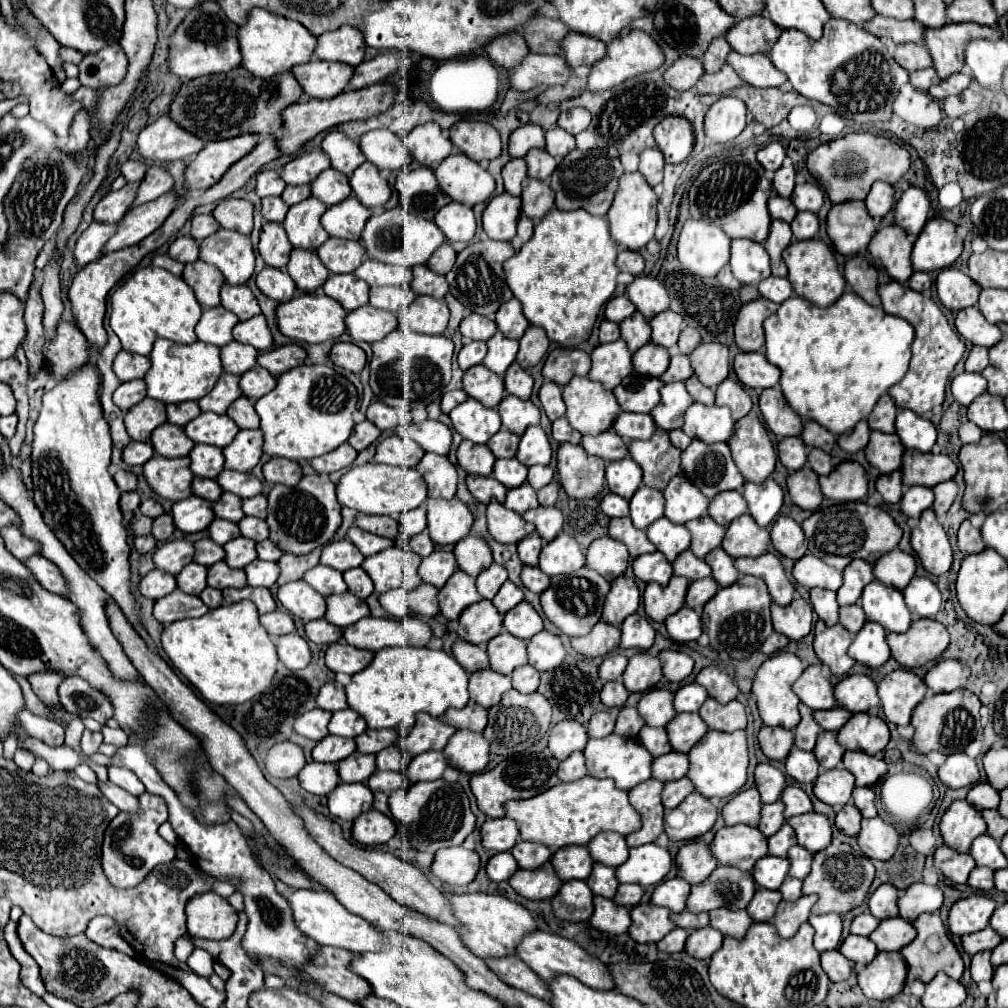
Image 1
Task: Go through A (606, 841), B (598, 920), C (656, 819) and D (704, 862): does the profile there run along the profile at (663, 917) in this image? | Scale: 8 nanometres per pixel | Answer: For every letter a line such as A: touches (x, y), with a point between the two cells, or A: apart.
A: apart
B: touches (630, 918)
C: apart
D: apart

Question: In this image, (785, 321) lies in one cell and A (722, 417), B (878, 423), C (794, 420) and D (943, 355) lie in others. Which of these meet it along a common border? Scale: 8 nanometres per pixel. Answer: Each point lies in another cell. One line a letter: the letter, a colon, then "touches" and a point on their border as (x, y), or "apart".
A: apart
B: touches (875, 404)
C: touches (789, 404)
D: touches (910, 345)

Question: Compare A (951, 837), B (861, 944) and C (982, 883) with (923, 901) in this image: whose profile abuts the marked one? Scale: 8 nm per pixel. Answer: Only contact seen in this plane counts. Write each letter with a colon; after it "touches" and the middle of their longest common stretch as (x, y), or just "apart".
A: apart
B: apart
C: apart

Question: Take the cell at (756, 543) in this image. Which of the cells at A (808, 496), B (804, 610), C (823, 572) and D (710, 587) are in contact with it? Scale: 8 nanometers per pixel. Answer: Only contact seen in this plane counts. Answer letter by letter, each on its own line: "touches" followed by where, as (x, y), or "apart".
A: apart
B: apart
C: apart
D: apart

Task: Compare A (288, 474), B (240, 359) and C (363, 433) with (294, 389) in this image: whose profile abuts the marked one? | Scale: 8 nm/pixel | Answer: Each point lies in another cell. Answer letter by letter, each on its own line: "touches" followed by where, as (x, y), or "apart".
A: touches (287, 458)
B: apart
C: touches (351, 432)

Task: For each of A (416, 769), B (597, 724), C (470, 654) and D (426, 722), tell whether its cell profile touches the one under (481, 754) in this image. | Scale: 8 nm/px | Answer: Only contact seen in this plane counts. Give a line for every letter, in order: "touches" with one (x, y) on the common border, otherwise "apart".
A: touches (446, 757)
B: apart
C: apart
D: touches (449, 738)

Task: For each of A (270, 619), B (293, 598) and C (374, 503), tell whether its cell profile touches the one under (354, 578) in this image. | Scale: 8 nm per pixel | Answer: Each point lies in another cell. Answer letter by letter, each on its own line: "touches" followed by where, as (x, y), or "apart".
A: apart
B: apart
C: apart

